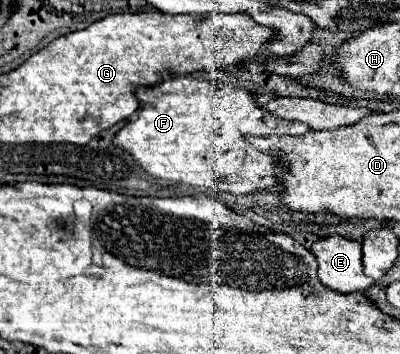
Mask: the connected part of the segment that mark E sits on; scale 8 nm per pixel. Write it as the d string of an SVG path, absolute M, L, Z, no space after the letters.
M329 235L315 241L311 251L319 263L319 279L329 289L339 293L355 293L373 285L373 281L363 273L359 241Z

